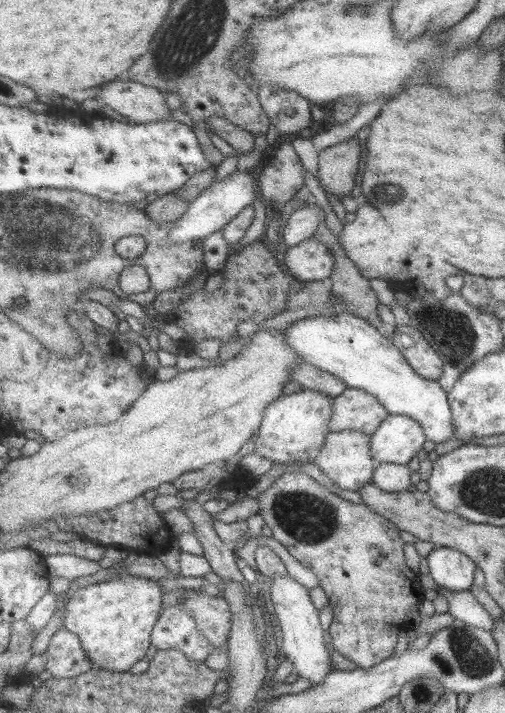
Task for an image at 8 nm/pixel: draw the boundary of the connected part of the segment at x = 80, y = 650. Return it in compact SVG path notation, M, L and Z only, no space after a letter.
M61 629L50 642L48 672L57 678L73 678L95 667L84 642L73 631Z

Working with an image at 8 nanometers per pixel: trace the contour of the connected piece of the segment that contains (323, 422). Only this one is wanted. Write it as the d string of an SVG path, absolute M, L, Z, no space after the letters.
M303 388L300 392L280 396L264 410L259 435L254 442L254 454L281 464L315 463L331 431L334 409L335 397L319 390Z

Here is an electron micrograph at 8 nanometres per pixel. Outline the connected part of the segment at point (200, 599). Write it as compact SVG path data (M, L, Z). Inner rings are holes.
M191 590L183 605L195 618L203 634L216 648L228 646L233 624L233 613L228 600L220 593L207 596L199 590Z

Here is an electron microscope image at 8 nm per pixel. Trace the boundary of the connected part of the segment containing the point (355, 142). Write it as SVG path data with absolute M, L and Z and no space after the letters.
M355 135L351 140L335 143L319 152L321 186L337 196L352 196L361 168L361 144Z

